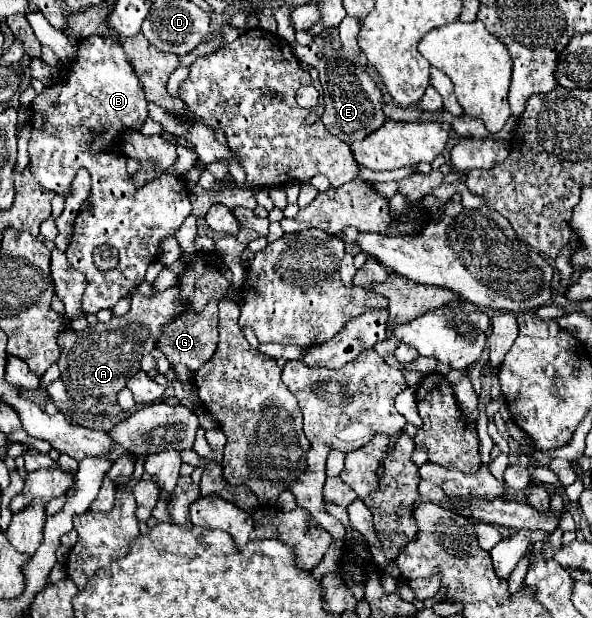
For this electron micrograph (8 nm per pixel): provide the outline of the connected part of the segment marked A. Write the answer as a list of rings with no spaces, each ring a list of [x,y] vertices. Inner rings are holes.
[[[209,269],[207,273],[201,275],[201,281],[197,281],[187,301],[181,297],[179,287],[181,285],[175,283],[153,297],[133,293],[131,307],[123,317],[111,317],[109,323],[99,321],[97,325],[89,325],[85,331],[77,333],[73,329],[67,329],[57,337],[57,343],[61,345],[63,351],[61,371],[67,377],[65,369],[69,367],[69,397],[73,401],[83,401],[87,397],[117,395],[125,387],[127,379],[141,369],[141,359],[157,347],[161,329],[167,325],[167,321],[173,321],[183,311],[201,311],[213,299],[221,301],[229,291],[231,283],[223,277],[221,271]]]

